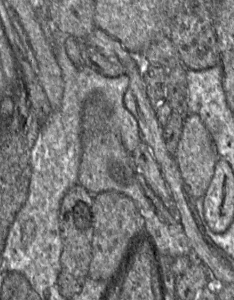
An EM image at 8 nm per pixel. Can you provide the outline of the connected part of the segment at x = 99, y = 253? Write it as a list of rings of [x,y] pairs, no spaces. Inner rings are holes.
[[[106,191],[93,195],[91,214],[93,237],[88,277],[98,281],[104,281],[104,284],[106,284],[131,240],[141,232],[147,233],[147,230],[144,229],[144,219],[134,201],[118,192]]]

